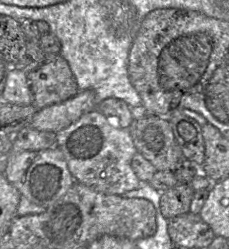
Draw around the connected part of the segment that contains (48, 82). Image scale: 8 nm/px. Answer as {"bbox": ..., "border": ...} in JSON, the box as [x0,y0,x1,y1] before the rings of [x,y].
{"bbox":[27,55,80,109],"border":[[[61,55],[47,56],[47,60],[42,65],[27,73],[27,78],[33,93],[33,105],[37,109],[62,103],[80,91],[68,62]]]}

